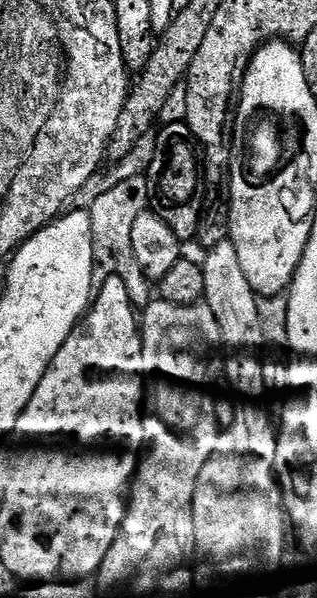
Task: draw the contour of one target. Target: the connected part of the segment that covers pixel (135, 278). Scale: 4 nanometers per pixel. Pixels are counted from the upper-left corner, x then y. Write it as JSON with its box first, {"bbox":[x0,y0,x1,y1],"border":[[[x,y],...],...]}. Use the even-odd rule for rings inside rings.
{"bbox":[87,174,154,309],"border":[[[140,174],[128,175],[125,179],[118,180],[113,187],[106,188],[93,201],[92,207],[87,208],[96,266],[101,272],[104,270],[104,273],[108,275],[117,275],[124,282],[132,306],[137,309],[148,306],[150,296],[154,291],[148,274],[142,269],[142,265],[138,265],[138,256],[134,253],[133,240],[134,220],[142,212],[149,210],[149,207],[148,181],[143,174]]]}

